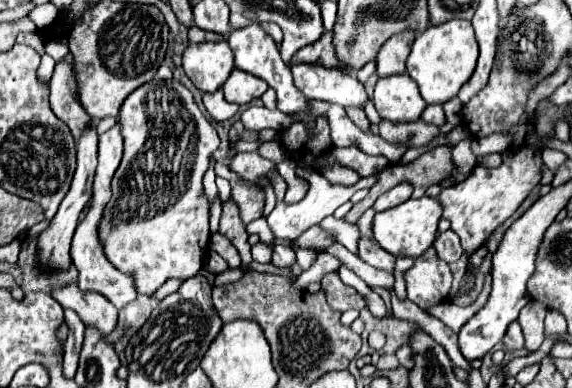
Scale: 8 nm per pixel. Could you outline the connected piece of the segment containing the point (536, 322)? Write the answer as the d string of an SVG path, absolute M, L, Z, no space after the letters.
M531 300L527 302L525 308L521 308L517 322L523 328L527 350L537 350L543 344L543 318L545 318L545 306L537 300Z

